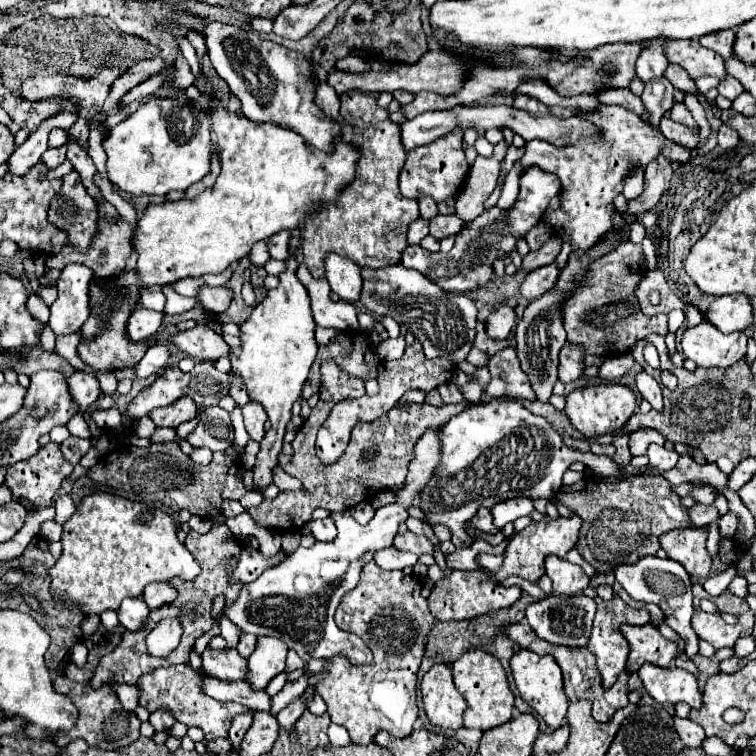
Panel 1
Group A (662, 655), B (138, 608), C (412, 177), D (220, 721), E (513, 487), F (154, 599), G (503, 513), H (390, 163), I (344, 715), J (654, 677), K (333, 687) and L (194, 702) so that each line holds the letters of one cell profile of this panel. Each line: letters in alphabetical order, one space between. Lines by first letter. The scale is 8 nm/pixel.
A
B
C
D L
E
F
G
H
I K
J

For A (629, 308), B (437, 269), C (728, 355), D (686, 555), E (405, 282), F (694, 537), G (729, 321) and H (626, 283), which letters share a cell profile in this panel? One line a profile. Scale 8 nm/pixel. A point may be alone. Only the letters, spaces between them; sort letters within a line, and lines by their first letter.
A H
B
C
D F
E
G

